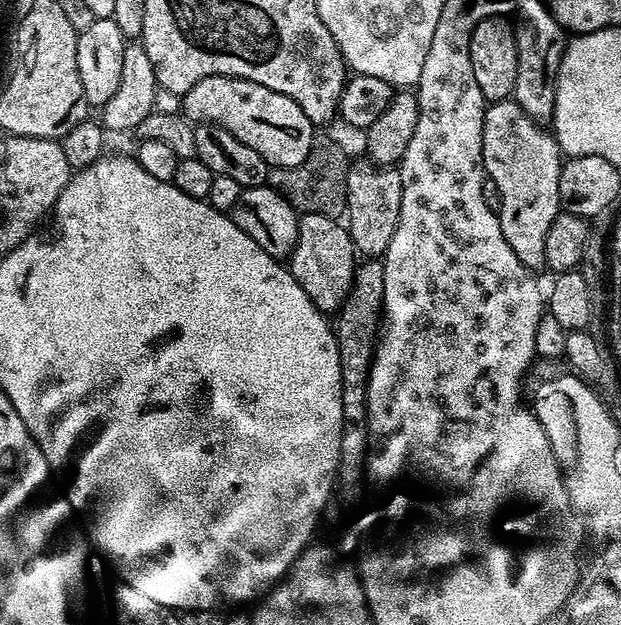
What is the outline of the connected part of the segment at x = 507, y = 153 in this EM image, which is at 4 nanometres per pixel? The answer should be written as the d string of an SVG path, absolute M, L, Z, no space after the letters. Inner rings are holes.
M515 99L493 100L484 110L482 158L487 179L497 184L501 194L502 208L498 215L510 250L518 254L522 266L543 269L546 236L562 211L558 194L562 163L560 143L543 123L531 120Z

